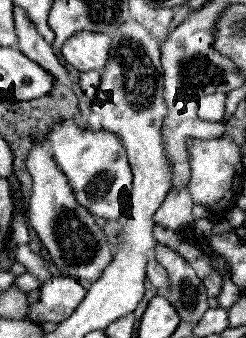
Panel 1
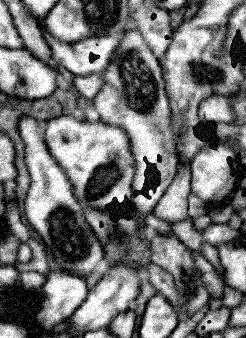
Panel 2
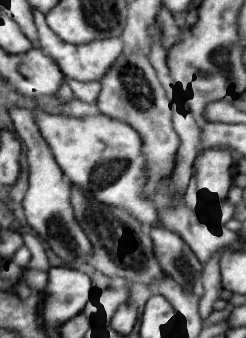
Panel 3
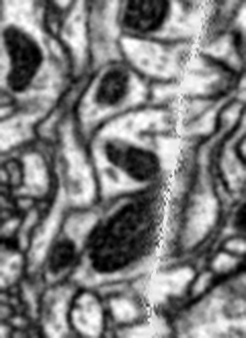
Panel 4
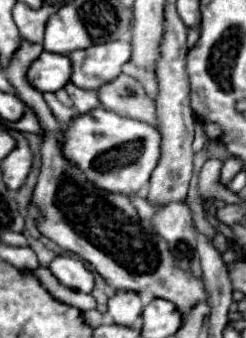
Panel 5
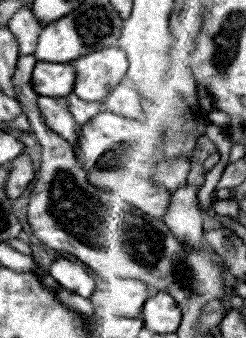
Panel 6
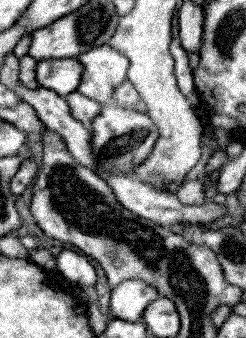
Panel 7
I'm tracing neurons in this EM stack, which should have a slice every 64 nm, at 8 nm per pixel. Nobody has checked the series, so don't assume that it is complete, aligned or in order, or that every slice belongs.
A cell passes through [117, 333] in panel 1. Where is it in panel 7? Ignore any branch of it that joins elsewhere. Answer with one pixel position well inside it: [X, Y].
[129, 300]

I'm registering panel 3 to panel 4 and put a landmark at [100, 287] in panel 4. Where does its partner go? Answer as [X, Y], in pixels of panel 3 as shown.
[146, 292]

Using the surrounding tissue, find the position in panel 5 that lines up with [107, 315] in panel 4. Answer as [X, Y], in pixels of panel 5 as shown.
[139, 320]

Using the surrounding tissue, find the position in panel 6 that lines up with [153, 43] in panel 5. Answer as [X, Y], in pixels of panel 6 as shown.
[152, 49]

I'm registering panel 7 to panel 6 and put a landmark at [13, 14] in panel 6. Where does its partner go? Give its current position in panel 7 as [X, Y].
[15, 8]

